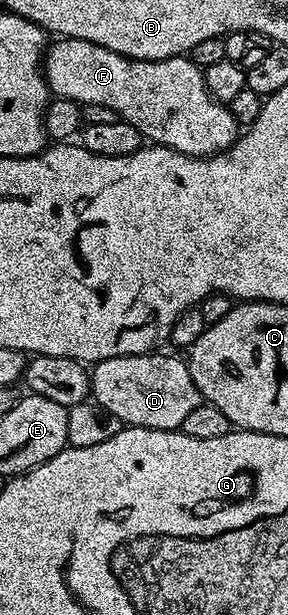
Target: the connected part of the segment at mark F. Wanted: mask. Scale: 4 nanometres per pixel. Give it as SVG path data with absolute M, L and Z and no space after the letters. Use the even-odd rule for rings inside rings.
M56 38L47 45L43 70L44 80L48 83L49 93L53 97L63 98L65 100L73 100L78 105L93 104L94 106L110 106L110 110L114 110L114 114L119 119L125 120L130 126L134 126L140 131L141 137L145 141L152 144L160 144L164 148L170 150L178 150L182 154L187 156L214 156L218 152L227 152L232 144L235 142L238 135L238 125L236 120L230 114L230 110L227 106L220 103L206 90L206 84L204 82L204 74L201 68L195 64L195 62L188 56L175 56L174 58L166 58L165 60L131 60L129 56L123 56L122 54L114 54L114 50L106 50L102 46L98 46L94 42L86 42L85 40L70 40L67 38Z

